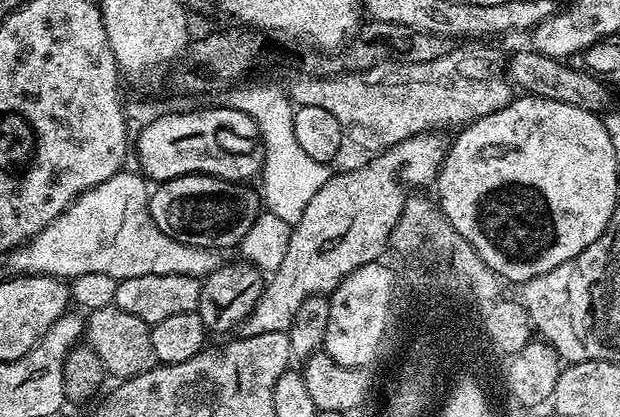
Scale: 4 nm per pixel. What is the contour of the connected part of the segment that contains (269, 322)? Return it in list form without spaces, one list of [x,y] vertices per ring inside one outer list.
[[[433,130],[411,136],[385,152],[373,155],[369,159],[372,161],[361,168],[352,168],[349,172],[338,173],[337,176],[336,173],[329,175],[326,186],[322,186],[322,190],[318,190],[318,194],[310,198],[306,210],[302,210],[302,218],[298,218],[298,222],[291,225],[290,244],[283,256],[282,266],[271,273],[254,310],[245,320],[240,321],[239,335],[257,336],[287,332],[298,306],[306,302],[306,298],[331,294],[340,285],[340,280],[358,270],[358,266],[377,263],[381,259],[380,255],[389,251],[392,230],[404,209],[404,203],[408,201],[410,190],[423,189],[420,188],[423,184],[431,185],[440,175],[440,167],[444,164],[444,157],[448,155],[450,147],[449,137],[440,135],[444,134]]]

